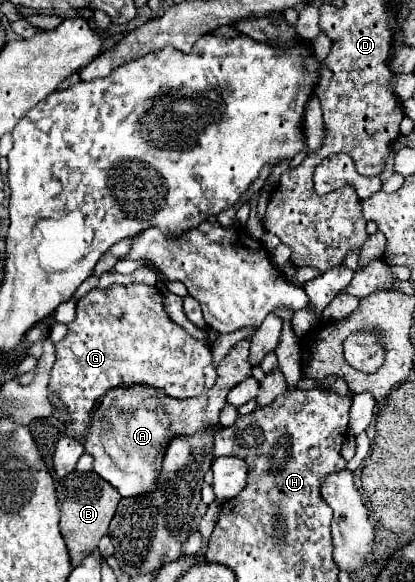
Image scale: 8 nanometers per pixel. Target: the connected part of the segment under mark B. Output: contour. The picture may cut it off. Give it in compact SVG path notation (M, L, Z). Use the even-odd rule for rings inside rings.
M71 472L67 478L57 482L57 500L61 506L61 534L69 548L73 566L79 566L89 556L99 540L109 532L109 522L117 510L121 494L95 472Z

